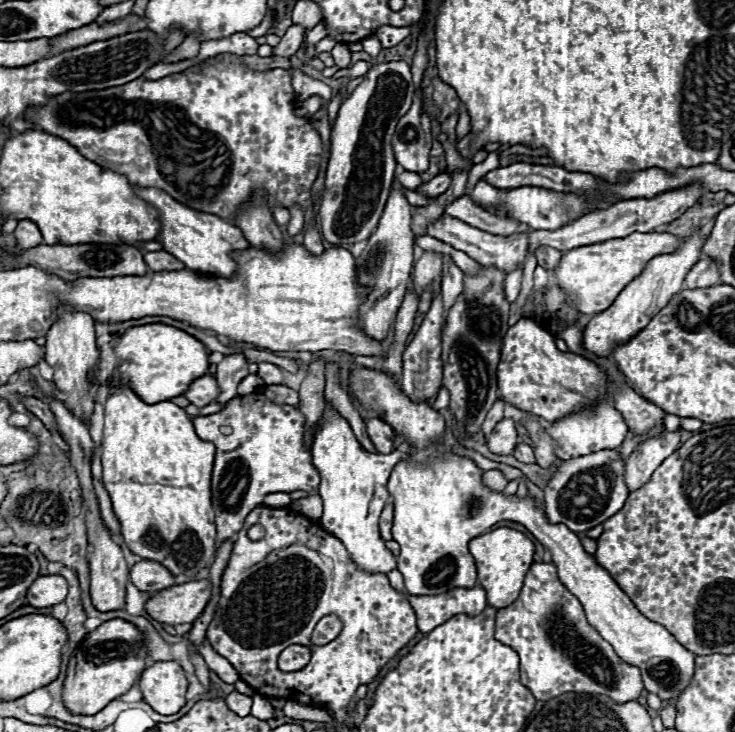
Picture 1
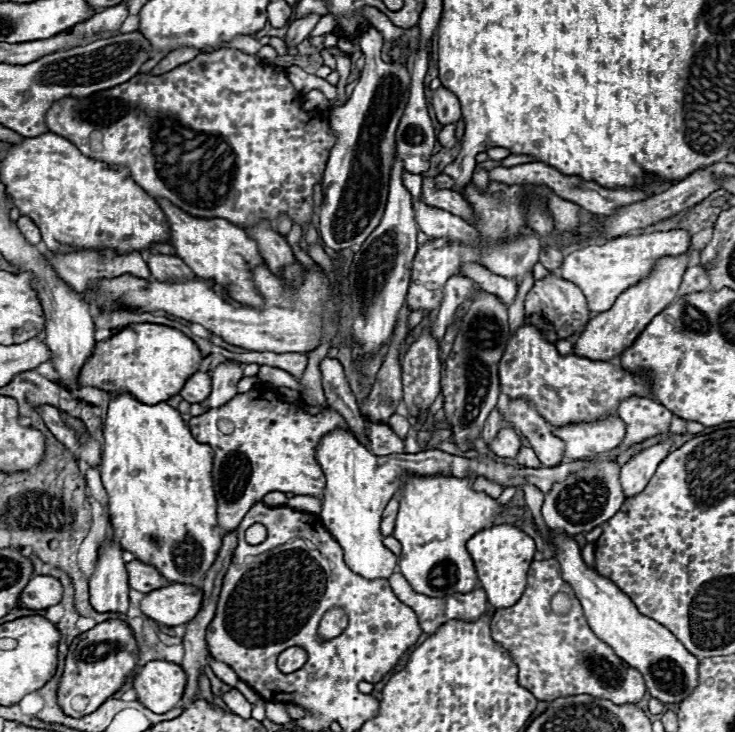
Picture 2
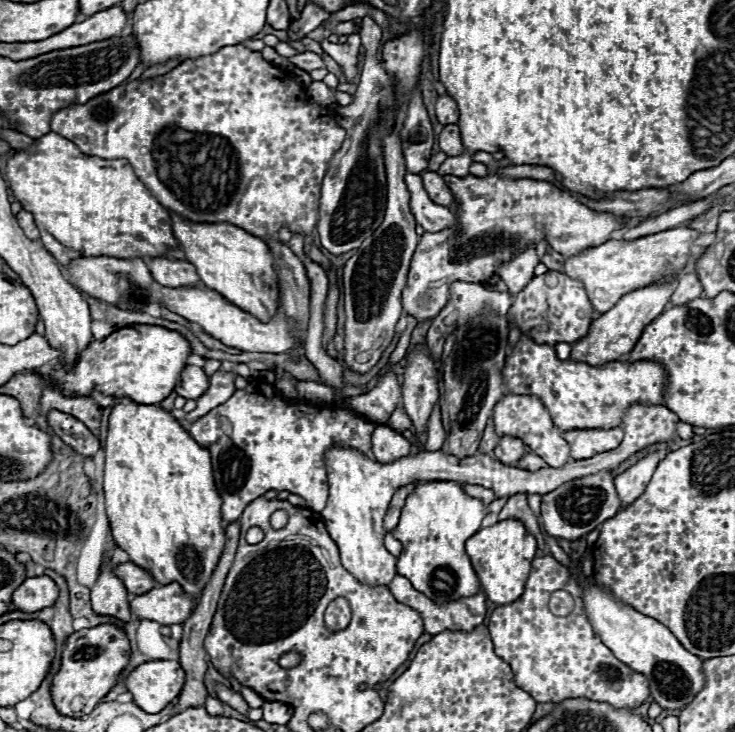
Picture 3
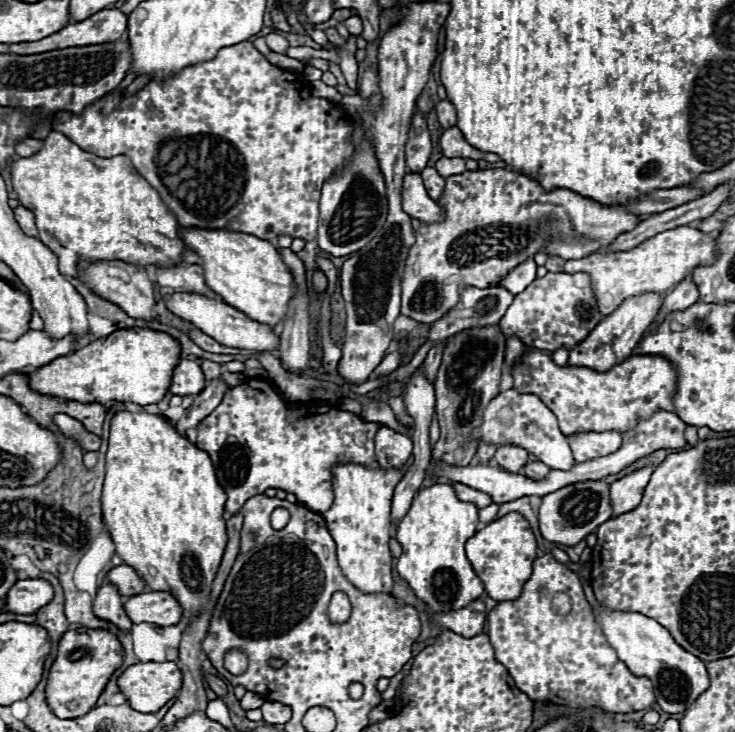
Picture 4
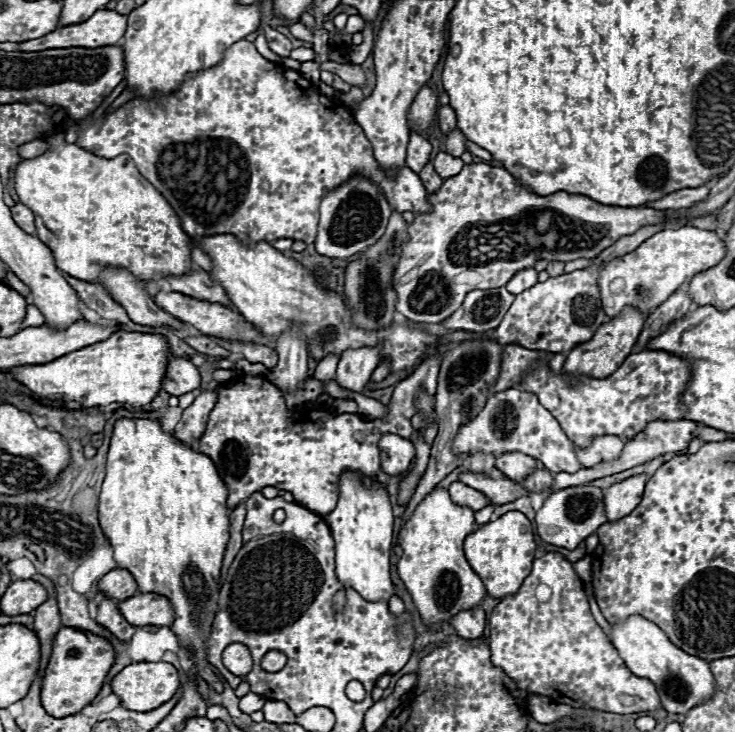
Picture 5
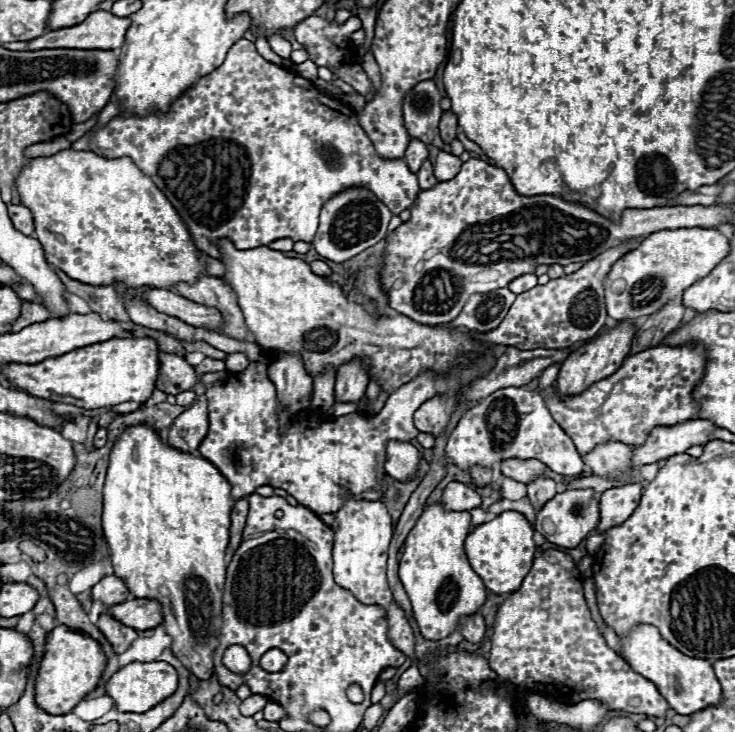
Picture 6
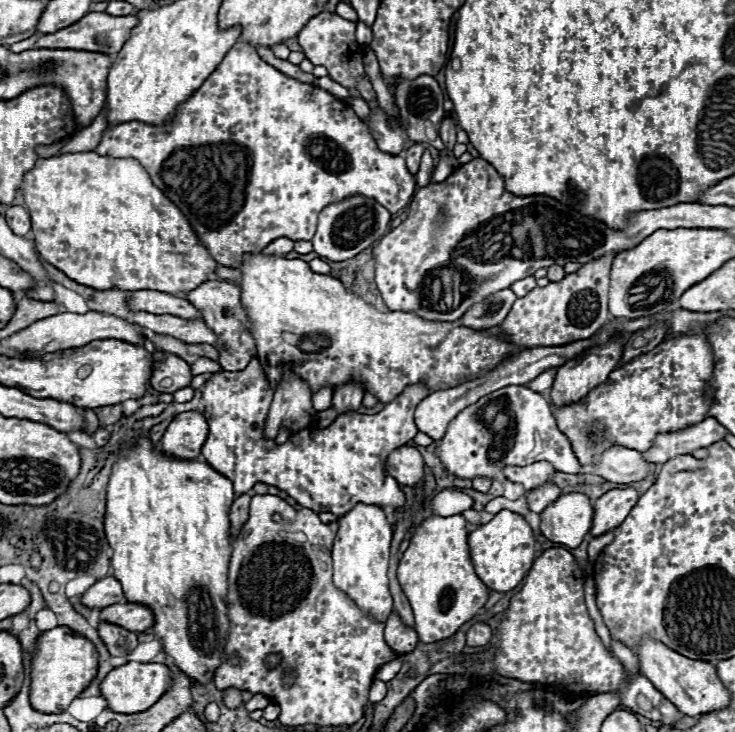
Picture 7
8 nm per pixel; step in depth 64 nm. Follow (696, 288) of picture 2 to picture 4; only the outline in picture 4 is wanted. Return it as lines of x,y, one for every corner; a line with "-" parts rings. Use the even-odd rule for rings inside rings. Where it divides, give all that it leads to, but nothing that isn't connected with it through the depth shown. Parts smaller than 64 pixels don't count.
686,276
684,282
680,282
680,284
664,298
664,304
662,304
656,320
662,320
668,312
686,310
686,308
692,306
698,298
700,298
700,294
698,294
698,290
696,290
696,284
692,282
690,276

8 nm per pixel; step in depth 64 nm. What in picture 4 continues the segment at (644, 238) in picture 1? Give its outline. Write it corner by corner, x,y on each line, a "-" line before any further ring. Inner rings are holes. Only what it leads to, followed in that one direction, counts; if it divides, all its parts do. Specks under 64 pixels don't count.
678,226
644,240
632,250
608,252
608,246
606,246
596,250
596,254
590,254
578,260
566,260
564,272
566,274
586,272
592,282
592,292
596,296
608,294
608,302
596,302
596,304
602,314
610,314
612,310
616,310
616,306
620,306
630,296
638,296
644,292
662,294
668,288
676,286
680,280
684,280
688,270
692,272
700,264
712,264
716,256
714,246
716,242
710,240
704,232
694,230
690,226

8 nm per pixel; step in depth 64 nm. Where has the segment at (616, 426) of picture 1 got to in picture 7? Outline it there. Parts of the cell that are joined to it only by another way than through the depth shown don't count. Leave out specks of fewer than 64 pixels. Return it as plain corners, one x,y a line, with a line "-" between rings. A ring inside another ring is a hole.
612,446
612,450
604,450
604,454
598,454
594,474
602,476
608,482
618,484
632,484
642,480
654,464
644,462
642,454
624,446

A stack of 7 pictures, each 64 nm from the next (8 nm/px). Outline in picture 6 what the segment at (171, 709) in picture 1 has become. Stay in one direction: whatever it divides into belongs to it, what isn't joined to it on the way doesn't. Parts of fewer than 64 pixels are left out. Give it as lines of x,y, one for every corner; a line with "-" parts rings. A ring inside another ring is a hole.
132,662
120,668
106,684
108,696
114,698
116,710
120,712
146,712
152,706
164,702
164,698
172,696
178,686
178,674
168,662

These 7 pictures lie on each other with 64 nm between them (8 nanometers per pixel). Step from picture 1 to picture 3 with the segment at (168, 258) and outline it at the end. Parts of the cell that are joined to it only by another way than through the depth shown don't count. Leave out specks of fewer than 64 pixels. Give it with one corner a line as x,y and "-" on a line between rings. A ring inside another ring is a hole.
152,258
150,272
154,280
162,286
178,288
178,286
202,286
202,280
196,274
196,268
184,260
168,260
168,258

